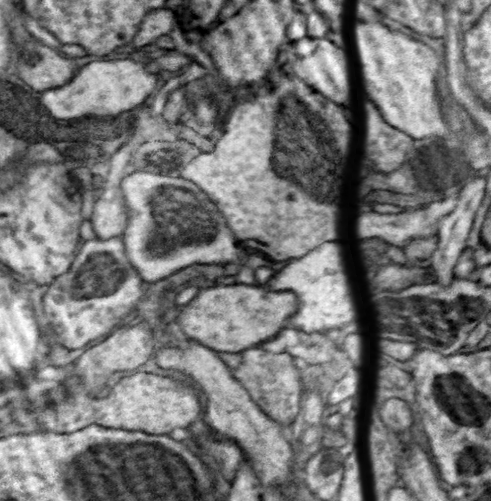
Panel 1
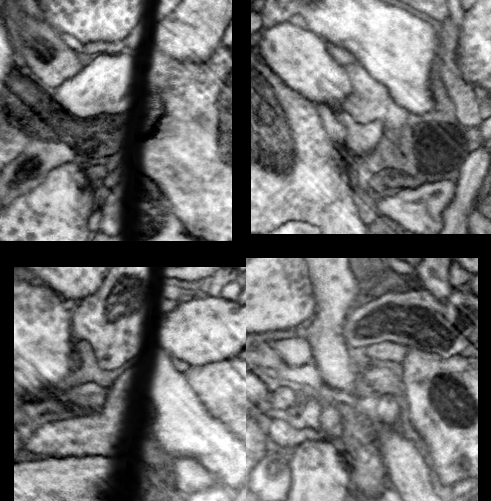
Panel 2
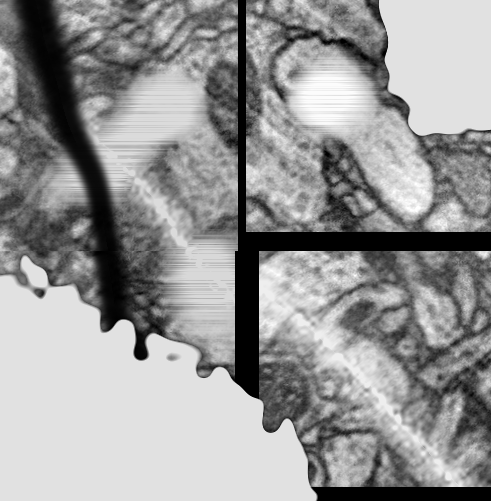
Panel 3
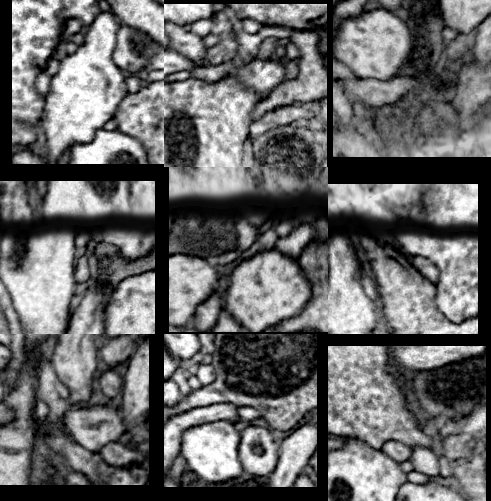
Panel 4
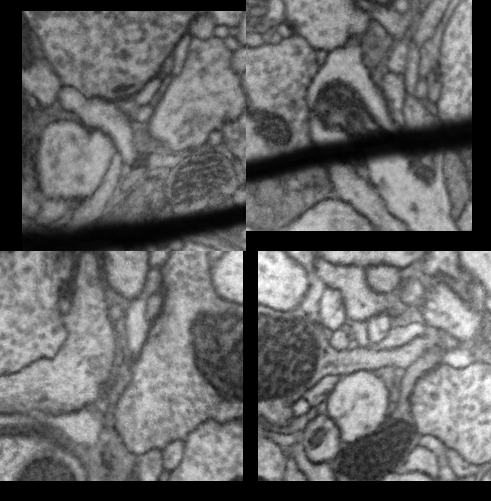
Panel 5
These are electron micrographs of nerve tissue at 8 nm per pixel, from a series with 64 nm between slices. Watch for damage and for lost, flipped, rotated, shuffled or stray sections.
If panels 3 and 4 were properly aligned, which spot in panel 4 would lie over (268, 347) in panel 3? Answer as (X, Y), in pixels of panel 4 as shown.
(251, 325)

